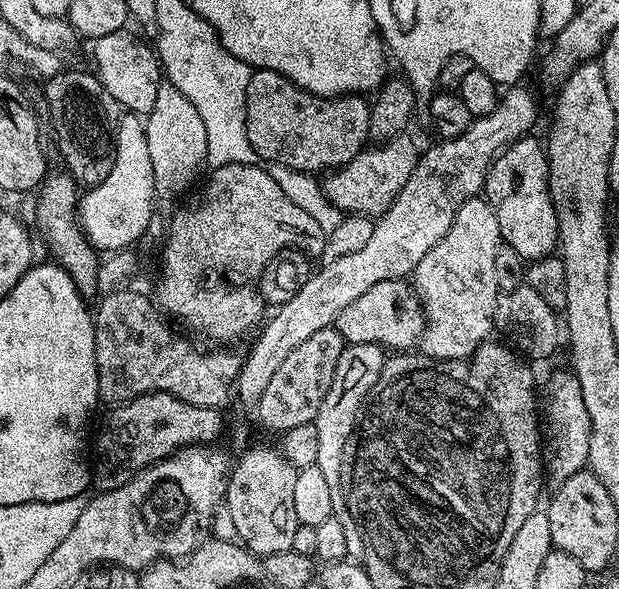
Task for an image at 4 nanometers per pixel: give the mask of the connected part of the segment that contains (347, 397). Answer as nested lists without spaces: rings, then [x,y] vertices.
[[[345,343],[342,354],[338,358],[338,366],[334,370],[334,378],[330,382],[330,390],[326,390],[326,398],[322,398],[322,406],[314,421],[318,430],[318,458],[316,465],[322,470],[326,482],[330,485],[330,506],[332,516],[338,518],[346,537],[346,550],[352,558],[361,555],[364,546],[364,535],[360,533],[360,524],[356,515],[348,508],[348,493],[343,482],[344,450],[346,442],[356,429],[356,415],[360,412],[365,398],[370,394],[374,382],[378,382],[378,374],[382,374],[386,359],[385,349],[379,344]]]

